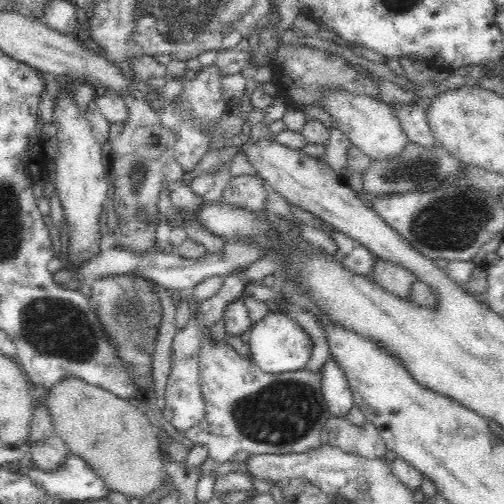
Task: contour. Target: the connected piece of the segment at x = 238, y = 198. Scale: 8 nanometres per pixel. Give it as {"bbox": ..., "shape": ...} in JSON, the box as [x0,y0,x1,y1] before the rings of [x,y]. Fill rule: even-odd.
{"bbox":[220,171,267,212],"shape":[[[257,171],[252,175],[242,174],[239,176],[232,176],[225,186],[220,199],[224,204],[233,204],[234,206],[239,206],[240,208],[244,208],[244,210],[251,210],[252,212],[261,212],[265,209],[267,192],[264,185],[267,183],[267,180]]]}

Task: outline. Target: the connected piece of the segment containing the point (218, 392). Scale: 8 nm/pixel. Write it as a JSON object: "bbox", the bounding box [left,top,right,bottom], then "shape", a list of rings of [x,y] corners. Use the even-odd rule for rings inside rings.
{"bbox":[185,330,332,462],"shape":[[[210,330],[204,334],[199,358],[201,393],[205,403],[205,416],[185,432],[192,443],[207,448],[208,456],[216,462],[226,462],[240,450],[249,454],[302,453],[316,448],[321,442],[322,427],[332,413],[324,401],[320,376],[308,369],[288,373],[270,374],[244,359],[224,341],[211,342]]]}

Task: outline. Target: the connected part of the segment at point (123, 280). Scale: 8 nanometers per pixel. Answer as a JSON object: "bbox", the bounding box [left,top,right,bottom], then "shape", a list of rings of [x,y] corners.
{"bbox":[89,276,162,390],"shape":[[[112,276],[92,282],[89,298],[98,312],[108,339],[118,349],[118,357],[125,362],[140,390],[152,386],[152,358],[162,317],[160,298],[154,286],[154,282],[138,276]]]}

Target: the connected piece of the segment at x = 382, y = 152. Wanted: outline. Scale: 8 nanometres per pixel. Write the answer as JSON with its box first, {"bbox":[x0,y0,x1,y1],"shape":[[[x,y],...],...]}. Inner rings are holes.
{"bbox":[321,89,410,161],"shape":[[[332,89],[321,96],[321,102],[323,108],[331,114],[337,128],[371,161],[395,159],[410,142],[393,107],[380,99],[362,94],[352,95],[346,91]]]}

